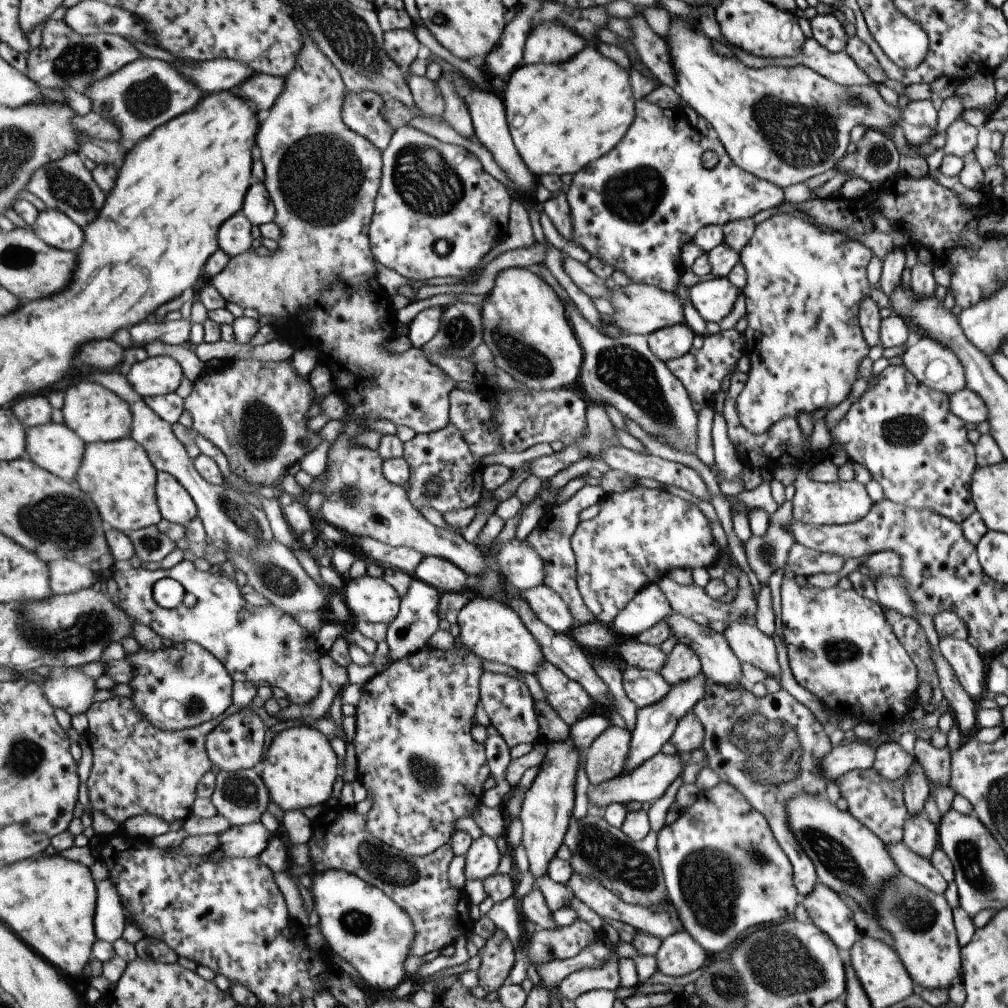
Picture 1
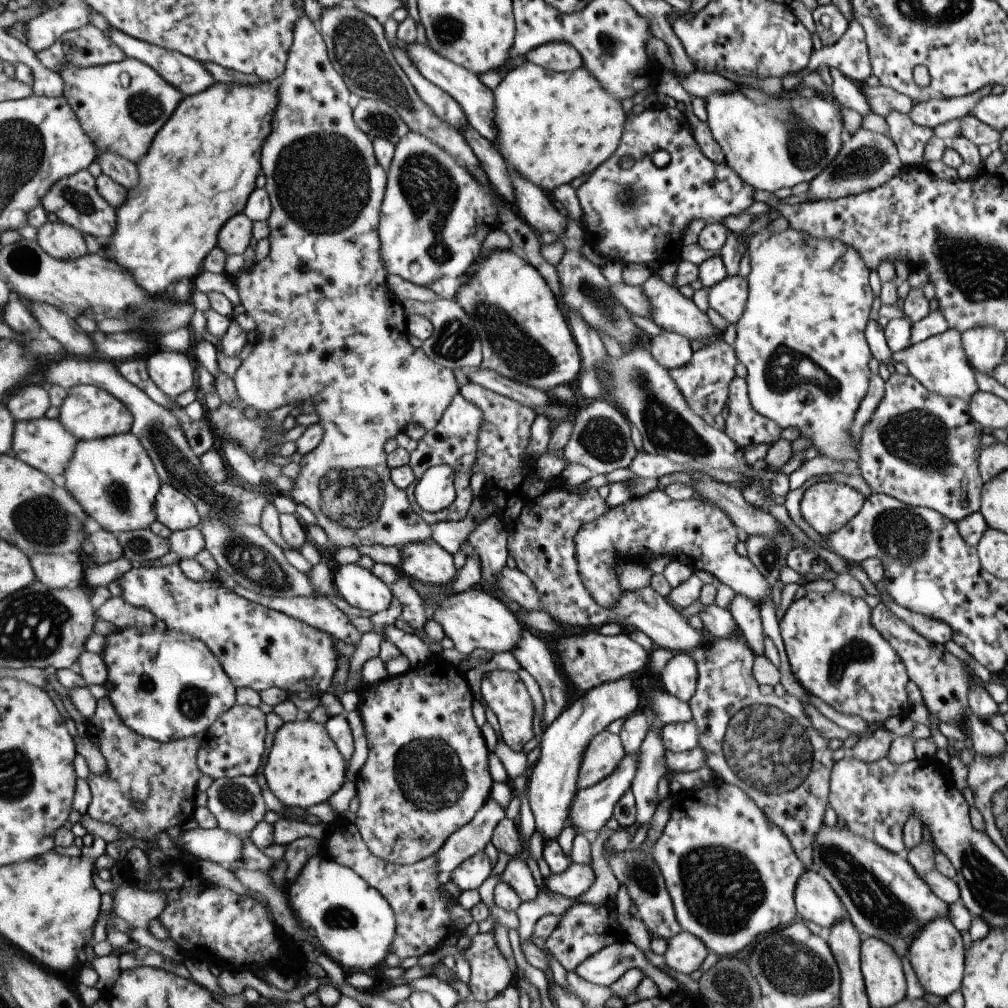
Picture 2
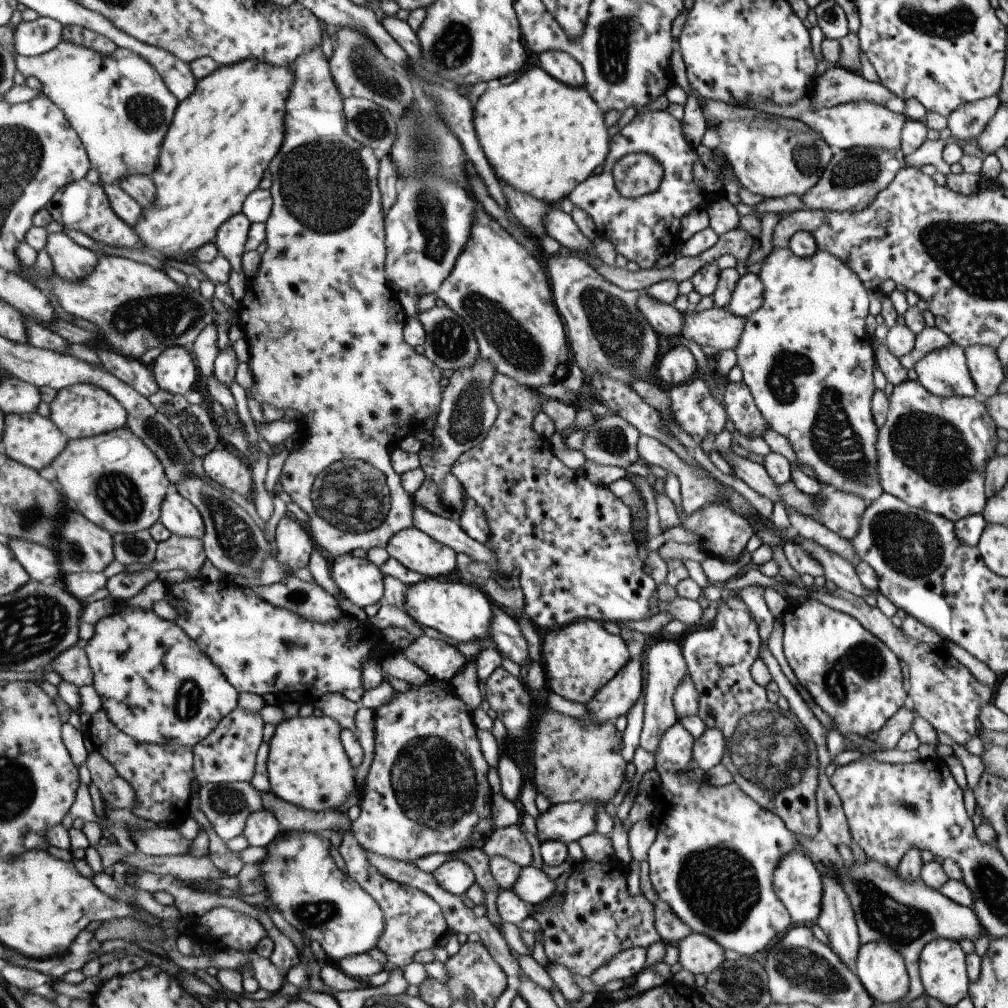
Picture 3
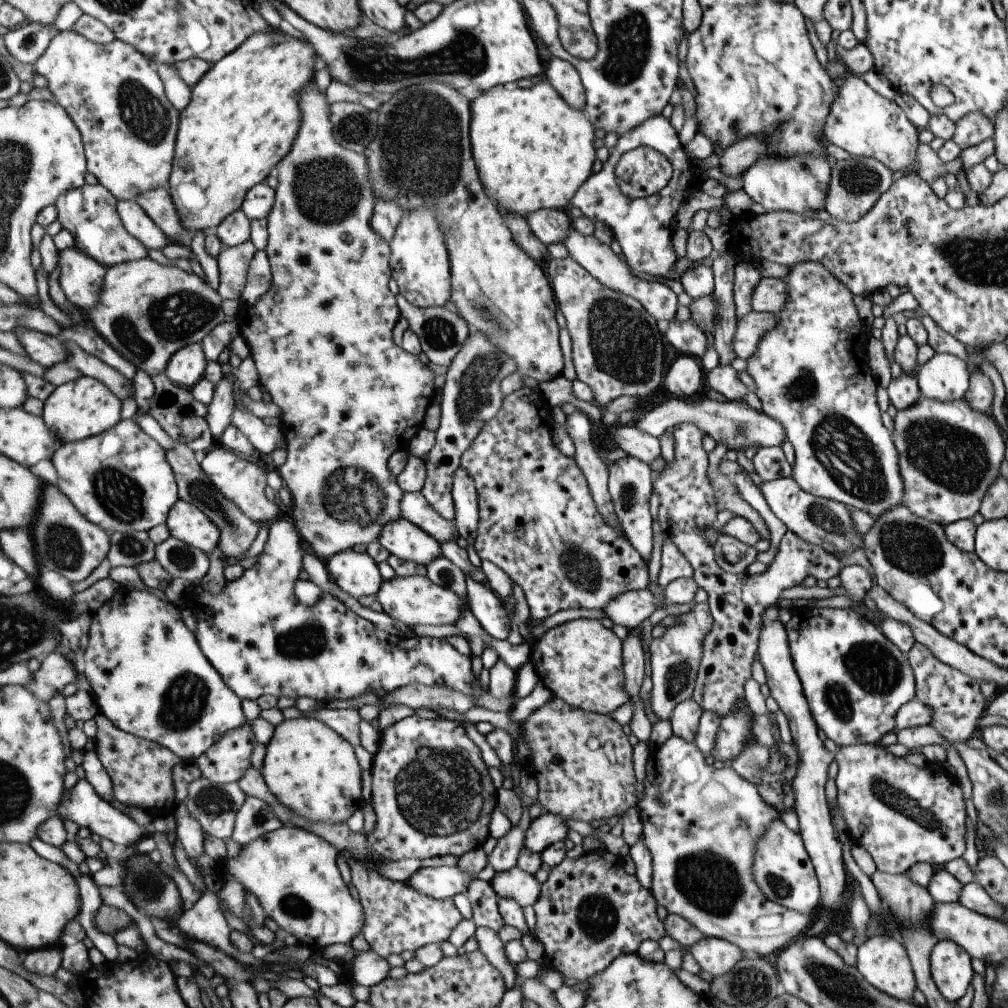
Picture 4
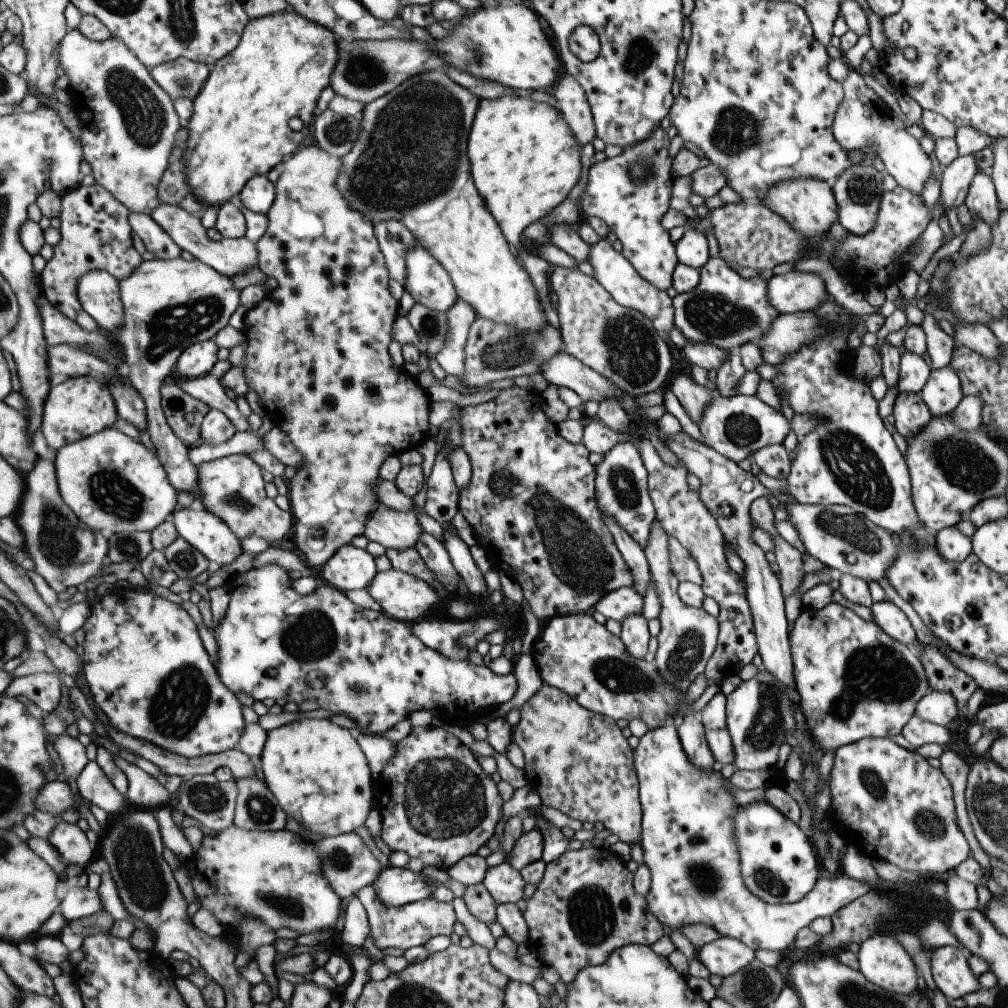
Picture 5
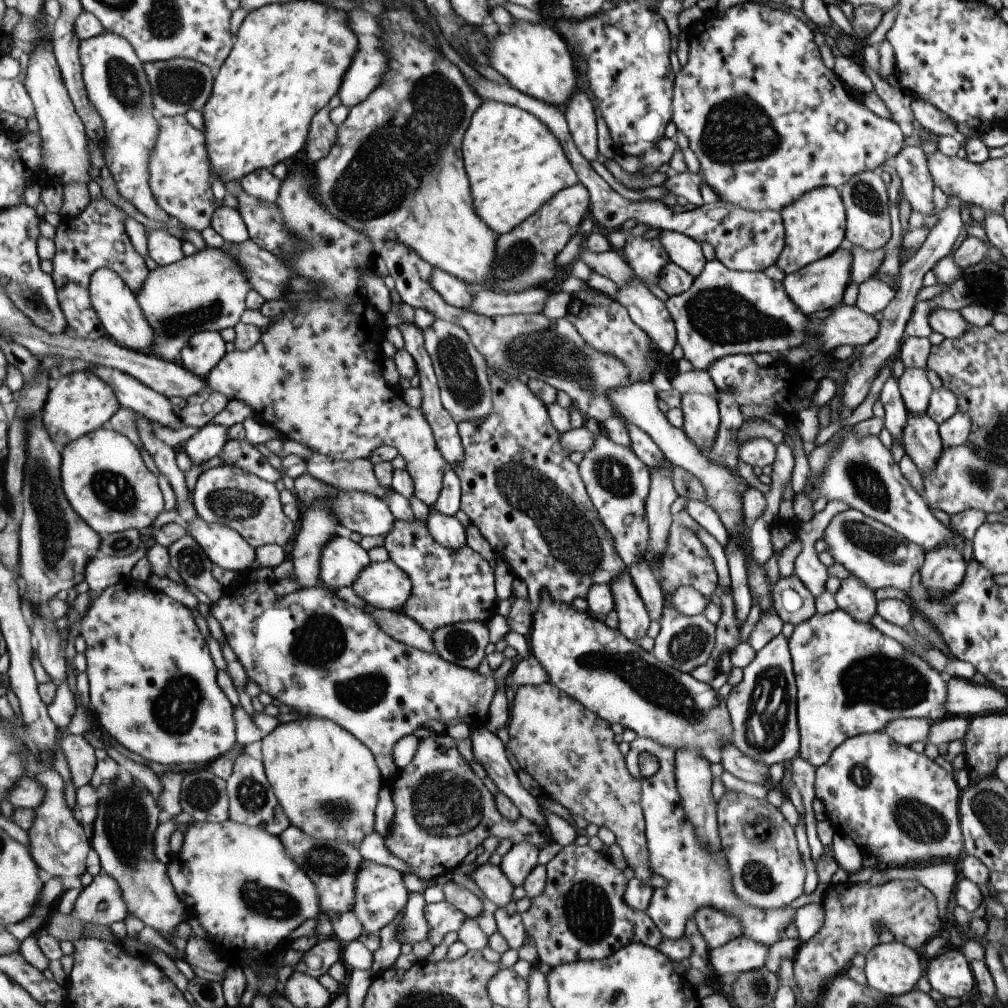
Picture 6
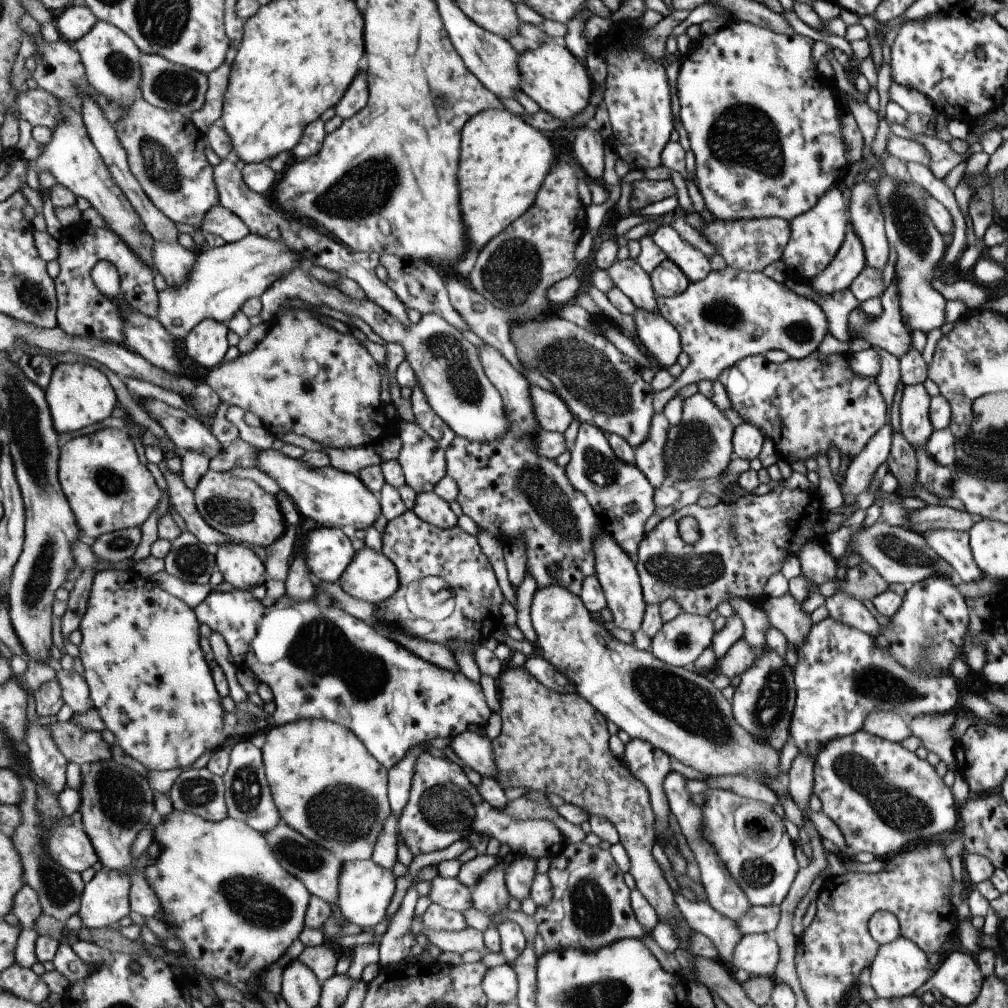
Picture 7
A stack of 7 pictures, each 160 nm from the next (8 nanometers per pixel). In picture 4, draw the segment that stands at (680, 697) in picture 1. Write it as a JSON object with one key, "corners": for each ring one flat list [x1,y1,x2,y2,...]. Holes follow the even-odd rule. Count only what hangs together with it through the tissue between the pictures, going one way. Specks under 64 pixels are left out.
{"corners":[[549,812,531,823,524,846,540,855,551,844,568,838,568,830,564,816]]}

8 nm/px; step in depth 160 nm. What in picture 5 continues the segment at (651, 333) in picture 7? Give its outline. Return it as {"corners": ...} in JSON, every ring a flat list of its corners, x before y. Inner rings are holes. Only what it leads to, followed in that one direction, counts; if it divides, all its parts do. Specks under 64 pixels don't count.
{"corners":[[599,239,589,249,587,262,593,267,594,279,602,284,608,293,620,305,640,312,647,320,651,322,652,327,661,335,668,334,674,325,674,308,672,307,672,298,665,291,657,290,652,284,643,280,638,272,623,258,620,251,616,251,607,241]]}

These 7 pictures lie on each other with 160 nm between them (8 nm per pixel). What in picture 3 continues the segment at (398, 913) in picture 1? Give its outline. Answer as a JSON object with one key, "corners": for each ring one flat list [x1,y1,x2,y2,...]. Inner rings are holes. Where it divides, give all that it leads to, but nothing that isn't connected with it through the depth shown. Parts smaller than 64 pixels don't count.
{"corners":[[289,831,277,835,267,846,267,856,257,863,265,878,266,896,301,935,316,940,325,950,328,960,338,963,343,957,368,953,377,947,386,927,382,906,348,873,343,874,331,856,331,842,327,836,303,831]]}

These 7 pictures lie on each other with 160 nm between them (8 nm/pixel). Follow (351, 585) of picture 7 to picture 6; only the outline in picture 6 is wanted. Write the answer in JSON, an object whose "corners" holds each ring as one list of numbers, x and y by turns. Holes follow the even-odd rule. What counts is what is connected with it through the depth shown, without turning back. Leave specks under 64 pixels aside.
{"corners":[[391,558,385,562,371,561,351,588,370,605,401,612,413,592,411,578]]}

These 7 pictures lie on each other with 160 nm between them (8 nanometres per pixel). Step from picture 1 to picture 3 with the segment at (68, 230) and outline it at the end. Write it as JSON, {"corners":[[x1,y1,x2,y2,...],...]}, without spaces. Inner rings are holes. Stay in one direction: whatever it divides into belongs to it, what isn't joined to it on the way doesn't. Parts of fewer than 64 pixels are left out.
{"corners":[[65,230,49,234,46,249,52,256,56,274,72,283,81,283,91,277,100,261,100,256,73,242]]}

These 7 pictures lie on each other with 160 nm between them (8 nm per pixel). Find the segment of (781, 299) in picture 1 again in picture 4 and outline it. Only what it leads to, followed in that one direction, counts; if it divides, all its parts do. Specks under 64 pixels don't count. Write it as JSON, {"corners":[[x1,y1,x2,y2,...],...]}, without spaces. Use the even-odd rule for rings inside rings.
{"corners":[[805,261,794,264,788,269,789,273,787,276,781,278,786,284,788,297,784,309,775,313,778,316,778,324,775,329,771,329,764,333,761,340,757,343,754,355,746,359,746,372,753,379,755,386,757,386,755,394,761,403,761,410,767,416,780,422,780,425,784,428,785,440,791,444,794,450,794,463,791,467,790,477,800,490,804,493,816,496,817,498,831,499,850,509,866,512,873,518,879,517,884,512,889,511,890,508,902,504,904,484,902,483,902,476,899,474,898,452,894,447,891,433,881,422,880,411,875,401,876,382,867,365,865,346,867,340,870,338,870,330,865,327,865,324,861,324,861,320,857,317,857,312,853,305,853,300,851,299,852,294,845,288,844,284,835,280,831,274,823,268,822,264]]}

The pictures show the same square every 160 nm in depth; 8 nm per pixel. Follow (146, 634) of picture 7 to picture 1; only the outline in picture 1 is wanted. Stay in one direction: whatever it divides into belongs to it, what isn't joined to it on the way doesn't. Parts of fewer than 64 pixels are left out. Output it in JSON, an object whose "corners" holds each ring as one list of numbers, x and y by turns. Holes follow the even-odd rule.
{"corners":[[185,641,180,644,173,644,172,647,151,650,141,646,132,654,126,655,127,659,134,666,134,677,131,679,131,688,134,690,132,699,135,708,142,712,142,715,162,731,182,731,193,727,201,726,203,723,211,722,225,715,234,703,234,680,225,665,211,654,202,644]]}

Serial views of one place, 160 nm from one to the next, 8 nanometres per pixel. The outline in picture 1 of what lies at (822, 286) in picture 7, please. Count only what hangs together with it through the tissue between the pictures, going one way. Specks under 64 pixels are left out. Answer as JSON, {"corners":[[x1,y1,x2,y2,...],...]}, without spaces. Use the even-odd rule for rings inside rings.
{"corners":[[726,276,699,281,687,289,691,304,704,322,716,323,731,312,733,302,740,293,740,290,734,287]]}

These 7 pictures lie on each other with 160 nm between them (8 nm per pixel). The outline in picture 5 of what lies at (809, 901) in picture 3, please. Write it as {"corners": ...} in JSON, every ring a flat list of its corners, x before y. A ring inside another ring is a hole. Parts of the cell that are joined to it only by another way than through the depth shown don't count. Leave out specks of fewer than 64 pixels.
{"corners":[[753,801,739,805,732,816,732,837,738,850,745,888,768,905,797,902,816,883,821,867,809,839,794,822,768,802]]}

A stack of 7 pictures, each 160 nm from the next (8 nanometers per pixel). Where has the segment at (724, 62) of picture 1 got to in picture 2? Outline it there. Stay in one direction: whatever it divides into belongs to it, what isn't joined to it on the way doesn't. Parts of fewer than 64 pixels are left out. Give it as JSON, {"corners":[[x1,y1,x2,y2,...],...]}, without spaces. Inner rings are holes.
{"corners":[[801,83,798,90,793,87,785,92,782,88,782,98,737,84,738,90,734,93,703,99,706,104,707,128,724,154,724,163,753,190,774,192,779,188,790,189,799,183,807,183,832,162,845,140,839,113,841,105,836,103,831,92,818,97,812,89],[983,87,970,95,955,97,953,99,928,100,924,103,916,103,908,112,910,119,924,127,935,128,937,124,949,122,953,118,961,118,972,111,984,96,990,94,991,87]]}

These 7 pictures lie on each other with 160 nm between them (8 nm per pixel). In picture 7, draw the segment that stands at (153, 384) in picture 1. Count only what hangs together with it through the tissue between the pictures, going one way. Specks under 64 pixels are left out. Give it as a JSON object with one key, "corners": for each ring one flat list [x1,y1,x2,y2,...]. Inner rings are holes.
{"corners":[[215,319,202,320,183,340,183,349,200,366,213,370,223,364,231,345,228,341,227,322]]}

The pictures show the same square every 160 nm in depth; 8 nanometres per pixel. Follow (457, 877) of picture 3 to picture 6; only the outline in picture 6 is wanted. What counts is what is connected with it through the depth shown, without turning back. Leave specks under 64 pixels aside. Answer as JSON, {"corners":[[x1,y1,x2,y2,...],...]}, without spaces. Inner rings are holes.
{"corners":[[364,860,356,878,353,912,360,918,366,932,378,933,381,928,391,924,393,918,397,918,397,912,405,912,412,895,405,886,402,872,372,860]]}

